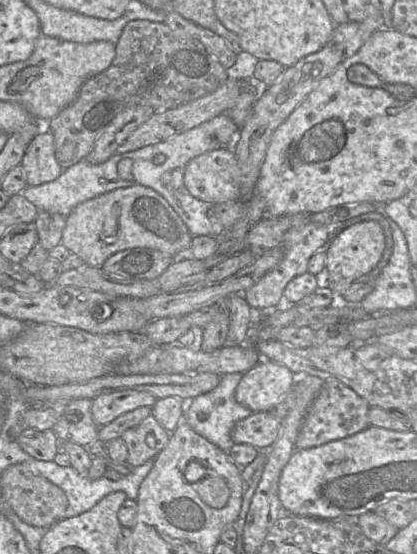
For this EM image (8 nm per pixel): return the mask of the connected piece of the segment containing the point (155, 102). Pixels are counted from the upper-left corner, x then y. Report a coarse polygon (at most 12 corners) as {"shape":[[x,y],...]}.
{"shape":[[128,22],[103,72],[44,124],[66,169],[136,105],[165,111],[227,81],[164,22]]}

